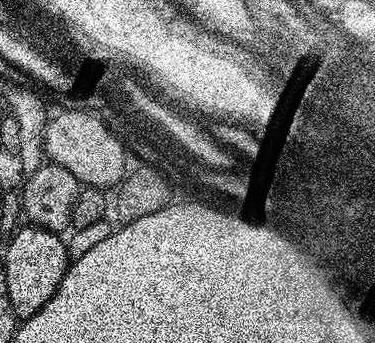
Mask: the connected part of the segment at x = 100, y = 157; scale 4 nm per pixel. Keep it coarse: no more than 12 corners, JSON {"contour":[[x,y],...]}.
{"contour":[[59,113],[45,154],[81,185],[125,178],[123,145],[95,117]]}

